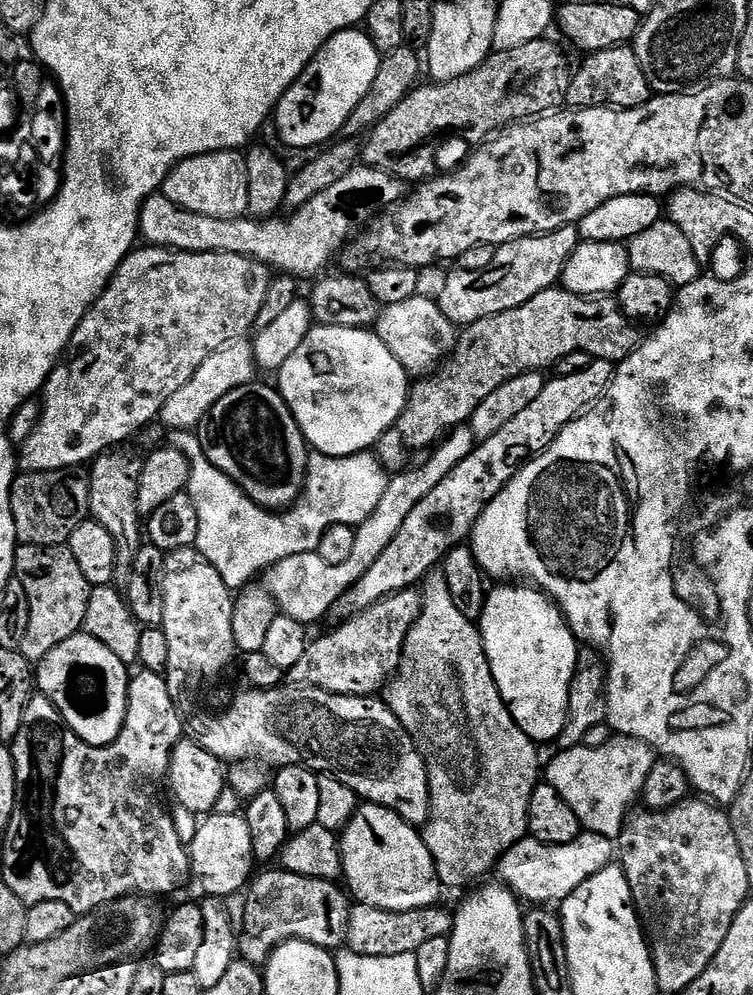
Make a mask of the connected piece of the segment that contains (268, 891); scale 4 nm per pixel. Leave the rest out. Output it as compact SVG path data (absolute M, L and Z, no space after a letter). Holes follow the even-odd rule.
M283 870L268 872L265 876L259 876L257 875L251 881L250 887L246 892L248 901L244 904L242 944L243 947L244 944L248 947L249 954L247 953L247 955L249 957L260 955L263 957L269 951L270 943L268 944L268 936L276 944L287 944L293 938L300 942L311 941L313 939L311 930L304 924L292 924L295 920L313 920L316 924L328 924L329 942L327 941L327 943L331 947L336 946L337 948L335 949L338 950L345 947L346 917L350 912L350 900L343 891L340 893L336 889L337 885L335 883L327 880L294 878L291 872ZM283 916L284 920L280 920Z

